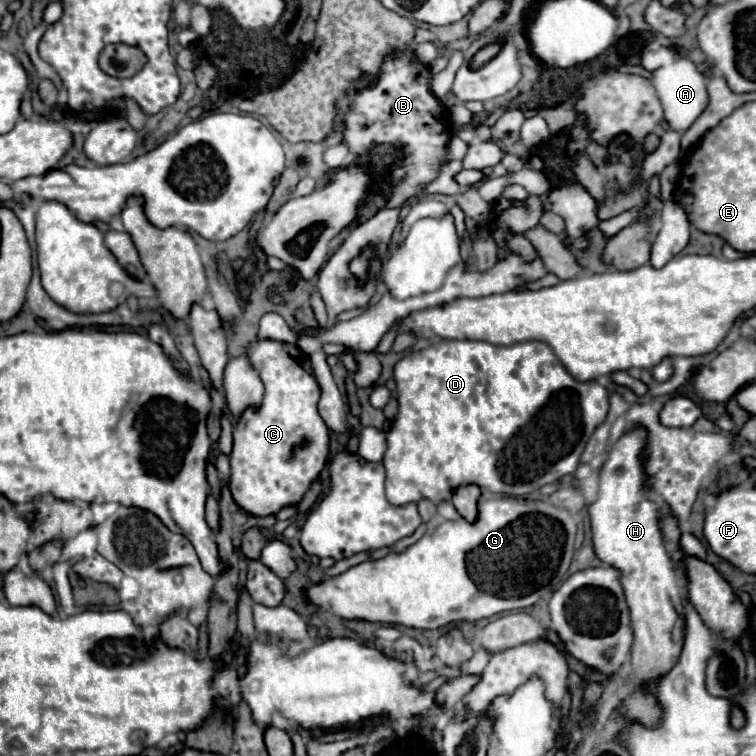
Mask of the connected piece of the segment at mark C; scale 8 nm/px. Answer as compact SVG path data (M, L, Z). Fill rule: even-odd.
M260 339L250 345L248 357L264 381L266 393L264 393L260 409L244 411L238 425L234 427L234 447L230 453L232 471L230 471L228 487L238 507L242 507L246 513L254 517L266 517L266 515L276 515L282 507L296 505L304 497L312 481L318 477L318 473L326 465L330 435L316 407L320 399L320 387L312 375L306 355L302 355L296 345L288 345L288 343L280 343L272 339ZM302 439L308 439L304 447L296 447L298 441Z

